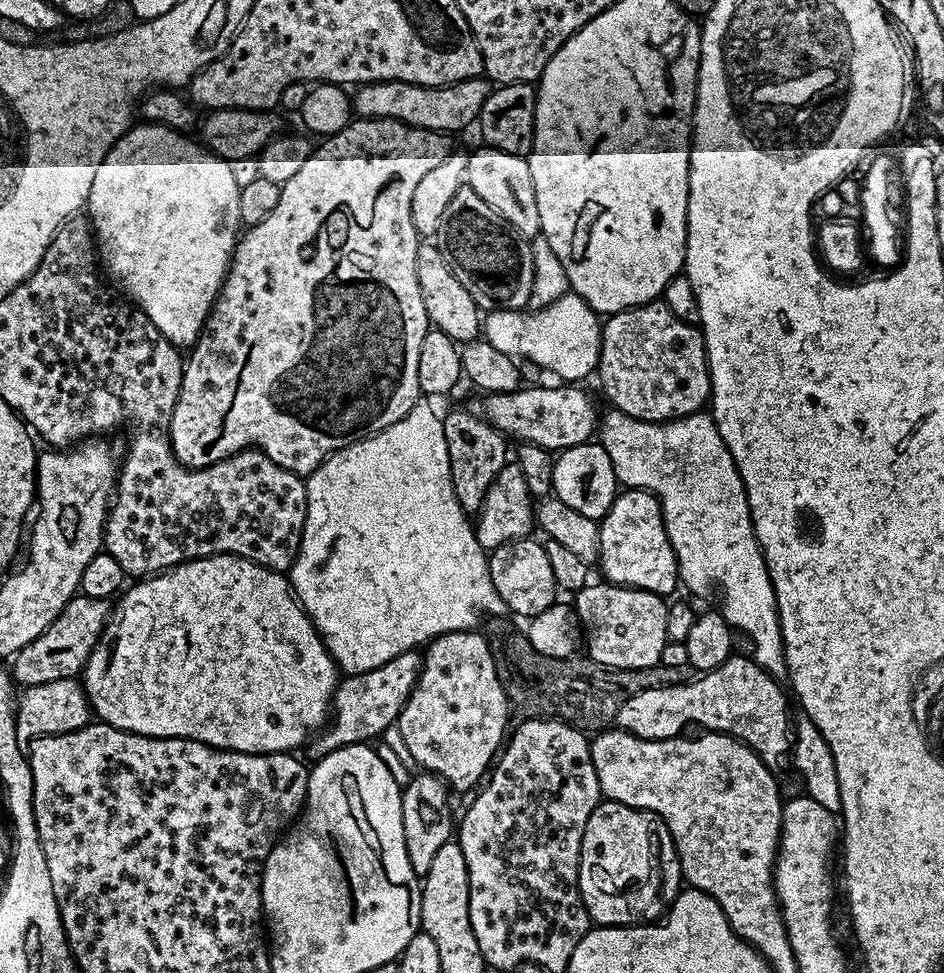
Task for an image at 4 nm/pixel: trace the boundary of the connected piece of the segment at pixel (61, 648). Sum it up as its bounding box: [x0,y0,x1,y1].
[10,594,109,688]

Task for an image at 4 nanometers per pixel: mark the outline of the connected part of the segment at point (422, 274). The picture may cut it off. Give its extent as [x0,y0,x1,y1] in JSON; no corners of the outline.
[416,242,482,346]

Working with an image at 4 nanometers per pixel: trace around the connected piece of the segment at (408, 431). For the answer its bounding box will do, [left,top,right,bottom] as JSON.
[290,402,506,674]

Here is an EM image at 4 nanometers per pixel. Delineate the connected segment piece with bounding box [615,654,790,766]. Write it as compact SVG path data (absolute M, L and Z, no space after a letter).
M747 655L729 656L722 666L678 688L646 690L618 710L615 723L625 732L647 740L670 740L681 735L684 724L701 724L701 729L722 732L747 744L760 761L777 766L790 752L788 700L778 681Z

